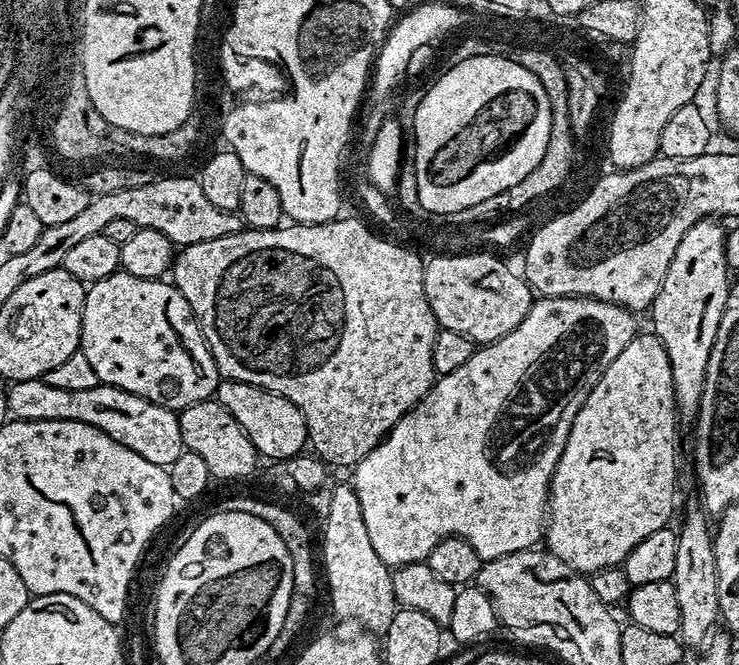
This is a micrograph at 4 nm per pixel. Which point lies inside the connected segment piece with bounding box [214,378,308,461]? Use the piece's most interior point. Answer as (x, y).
(272, 422)

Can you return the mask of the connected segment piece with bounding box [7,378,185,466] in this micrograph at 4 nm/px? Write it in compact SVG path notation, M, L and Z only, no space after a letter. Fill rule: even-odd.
M43 378L38 380L17 380L7 389L8 410L18 420L69 420L70 422L86 422L86 426L94 426L102 430L114 442L122 442L134 454L142 454L146 462L170 465L178 454L185 451L182 430L180 429L180 417L173 409L163 408L138 394L130 394L126 390L116 388L112 384L95 384L90 390L58 390L50 386Z

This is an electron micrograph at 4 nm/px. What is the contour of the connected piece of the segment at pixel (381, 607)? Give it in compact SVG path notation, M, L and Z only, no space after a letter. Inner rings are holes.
M351 483L335 485L330 498L330 510L322 518L324 524L324 556L322 552L322 572L328 575L328 592L332 595L332 608L341 616L341 621L355 622L359 627L373 633L388 631L390 622L397 610L396 595L392 589L392 572L389 565L378 558L370 534L366 534L366 522L362 518L362 506L358 506L358 494Z

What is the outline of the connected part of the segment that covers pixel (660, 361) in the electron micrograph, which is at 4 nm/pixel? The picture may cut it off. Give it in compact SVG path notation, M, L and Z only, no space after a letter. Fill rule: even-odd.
M637 334L632 341L606 366L600 381L590 390L586 402L578 410L574 422L570 426L570 434L566 438L566 446L558 458L558 466L552 475L552 484L548 488L548 511L546 513L546 545L547 551L553 557L556 556L565 564L565 569L576 574L595 574L606 571L607 568L619 568L623 565L625 558L642 542L642 538L654 534L654 530L662 530L669 527L672 516L672 507L676 504L676 399L674 398L674 386L670 374L670 358L662 346L662 342L655 334Z

